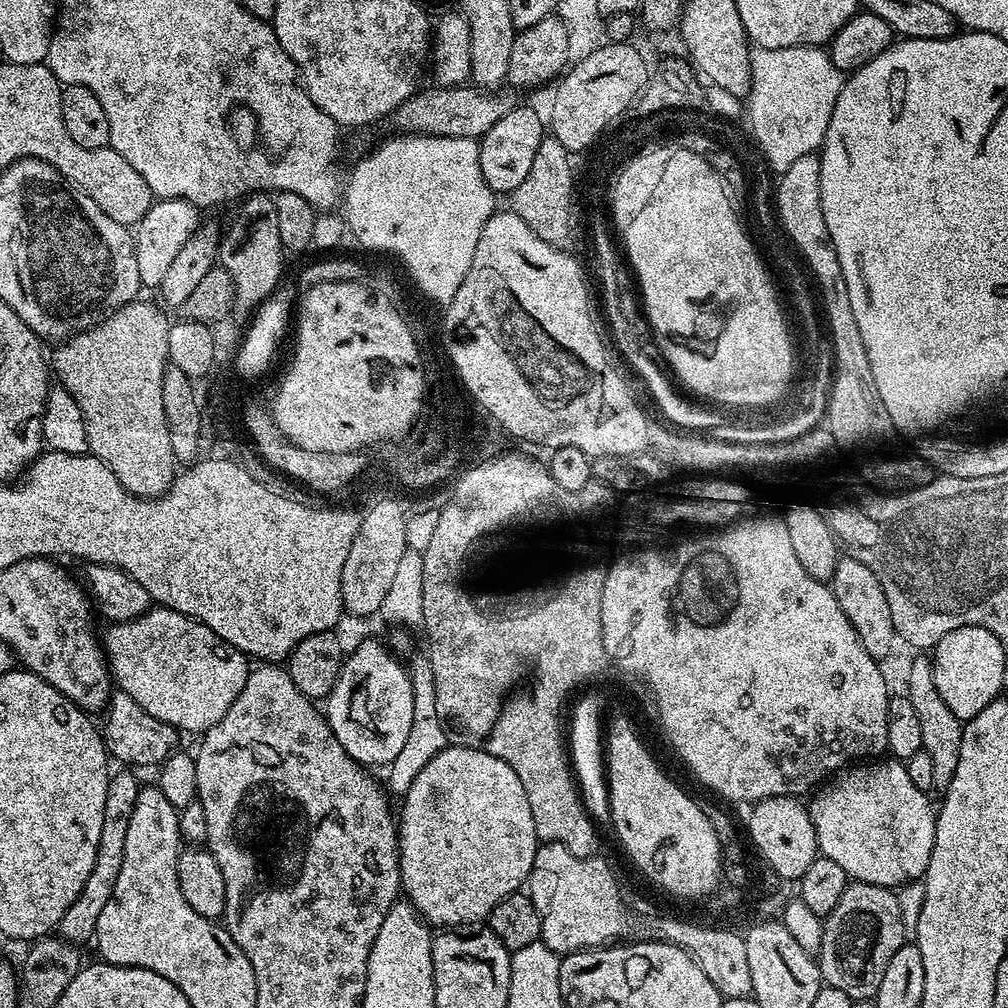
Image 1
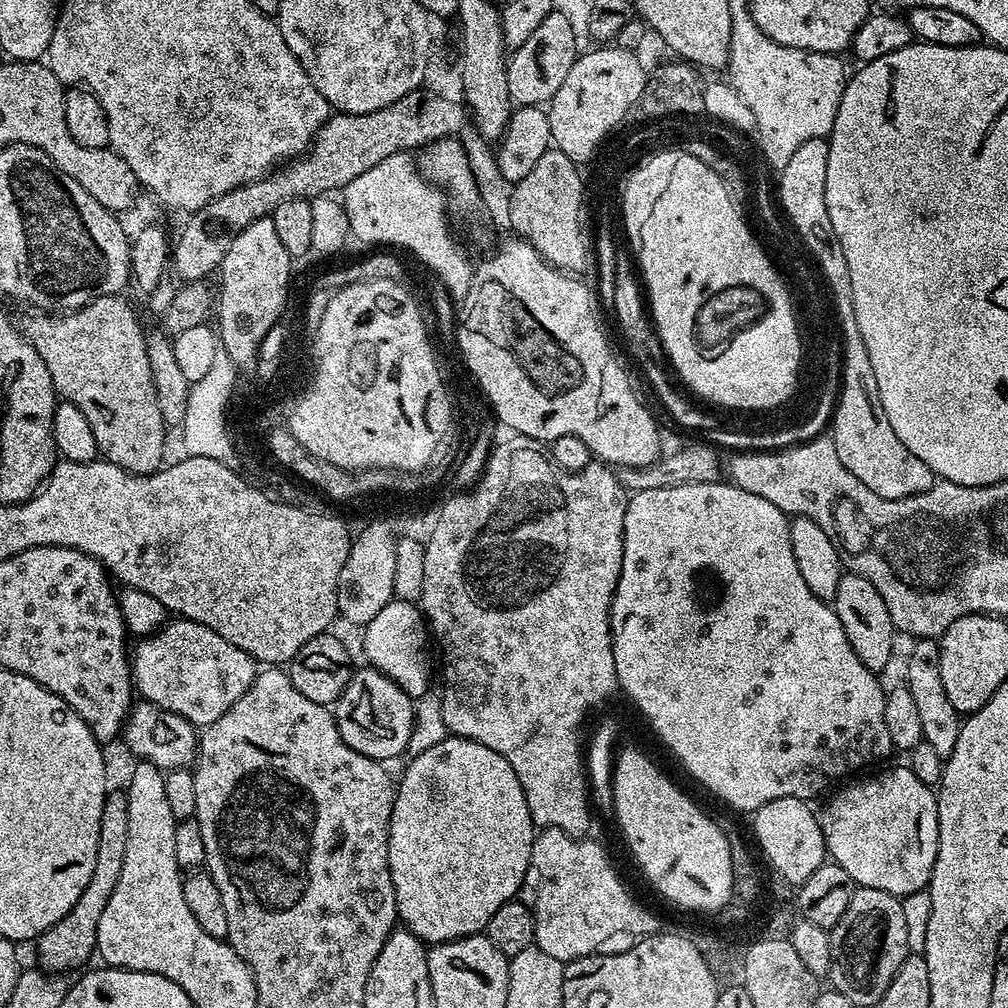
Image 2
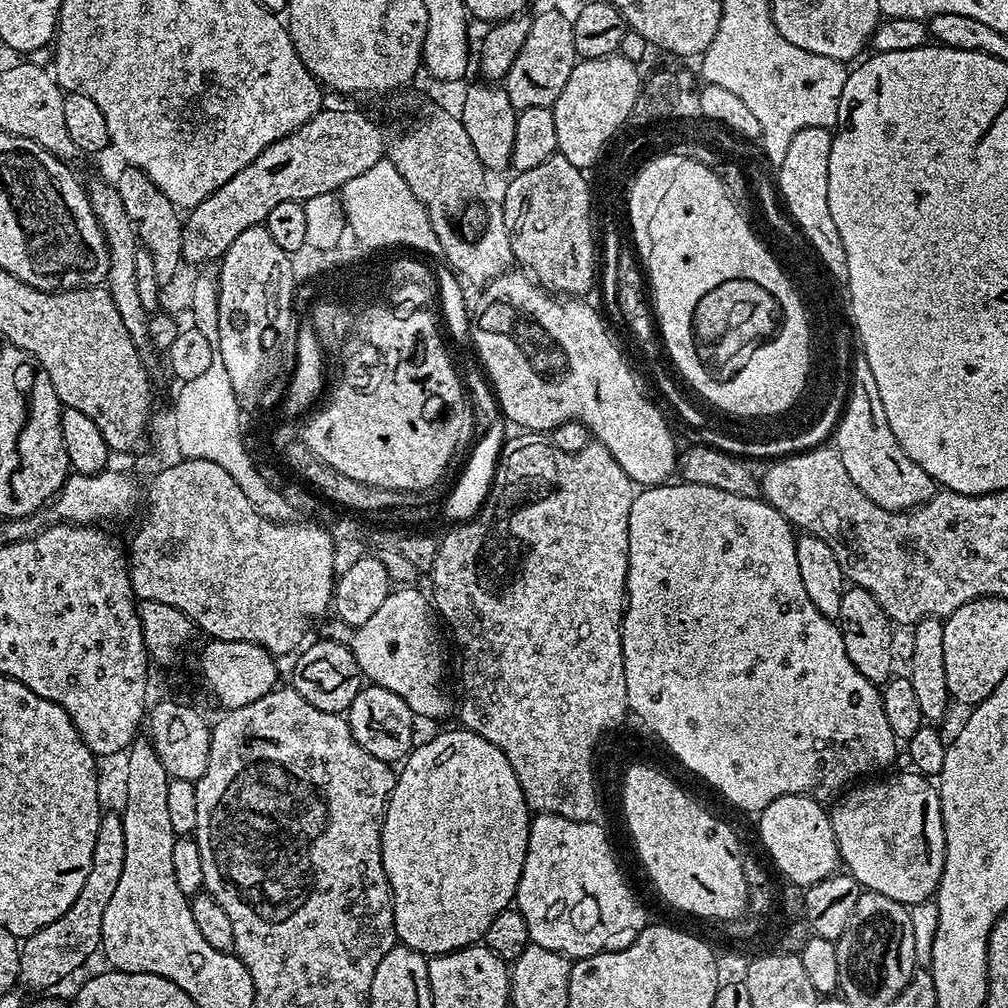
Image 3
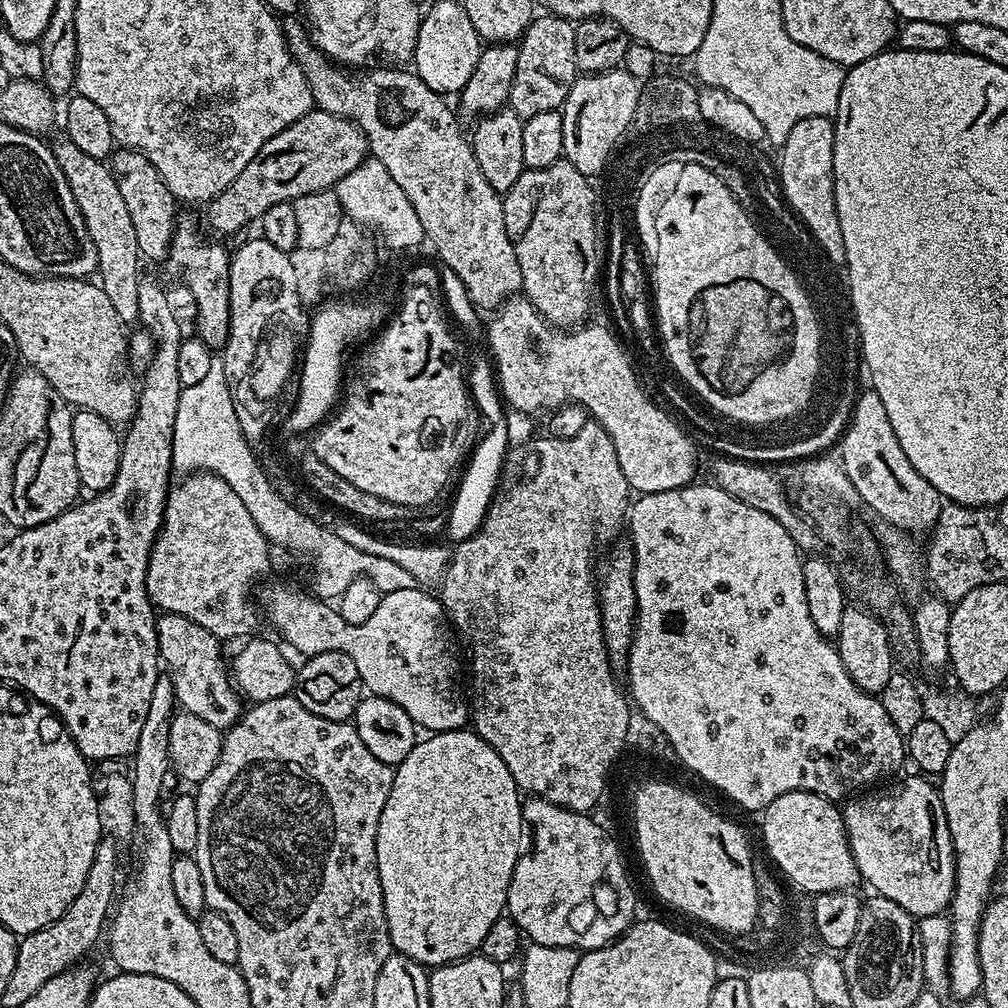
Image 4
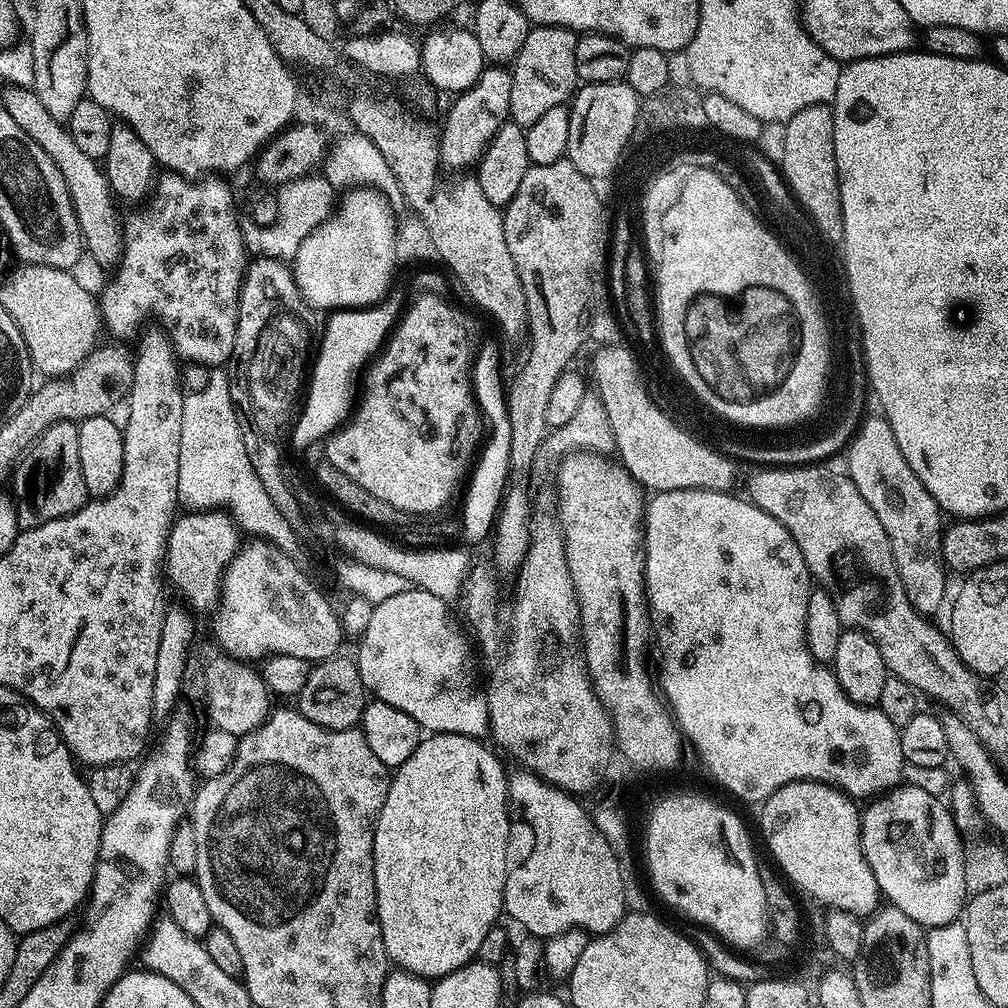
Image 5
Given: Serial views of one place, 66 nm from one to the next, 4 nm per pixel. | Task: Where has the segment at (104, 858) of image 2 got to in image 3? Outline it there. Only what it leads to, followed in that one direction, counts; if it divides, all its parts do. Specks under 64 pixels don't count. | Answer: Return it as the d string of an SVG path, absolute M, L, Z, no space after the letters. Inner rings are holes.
M105 811L98 822L98 838L94 838L94 858L90 866L90 874L86 874L86 882L82 885L82 890L78 898L50 926L42 926L32 936L23 937L20 946L20 978L19 983L25 984L34 994L44 994L47 988L52 988L55 984L63 982L67 976L72 976L92 955L97 955L100 948L100 935L102 934L102 917L106 914L106 906L110 903L110 898L114 898L114 890L118 887L118 882L122 879L122 866L126 862L126 830L124 829L124 817L119 811Z

